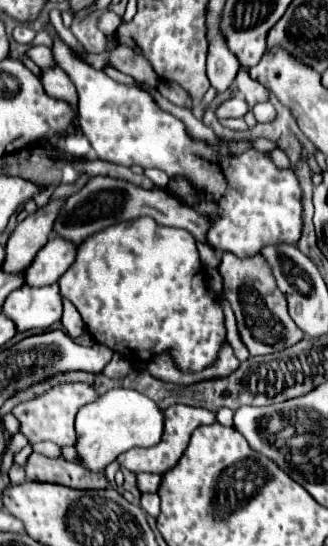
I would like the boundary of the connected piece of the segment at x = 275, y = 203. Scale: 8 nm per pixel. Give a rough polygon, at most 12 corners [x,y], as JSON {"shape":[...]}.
{"shape":[[73,56],[97,158],[185,176],[219,252],[297,242],[301,188],[255,150],[219,156],[149,94]]}

